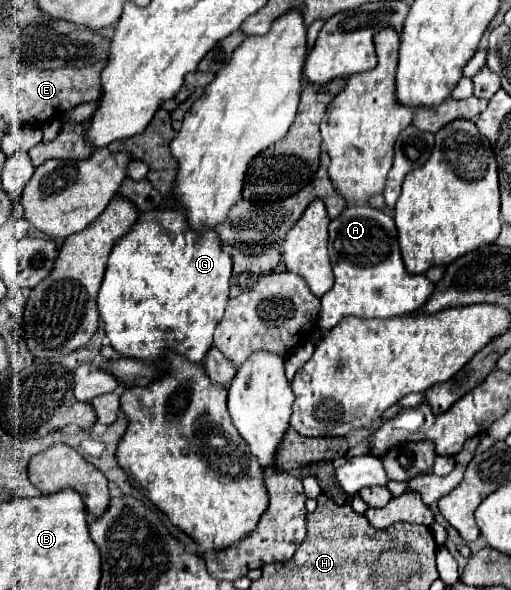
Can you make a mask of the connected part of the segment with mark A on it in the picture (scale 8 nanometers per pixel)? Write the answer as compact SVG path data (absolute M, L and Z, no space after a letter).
M349 204L335 220L331 220L329 256L335 284L321 298L319 326L323 330L335 328L347 316L391 318L413 314L433 292L433 284L425 274L413 276L405 270L393 216L371 208L369 204Z

